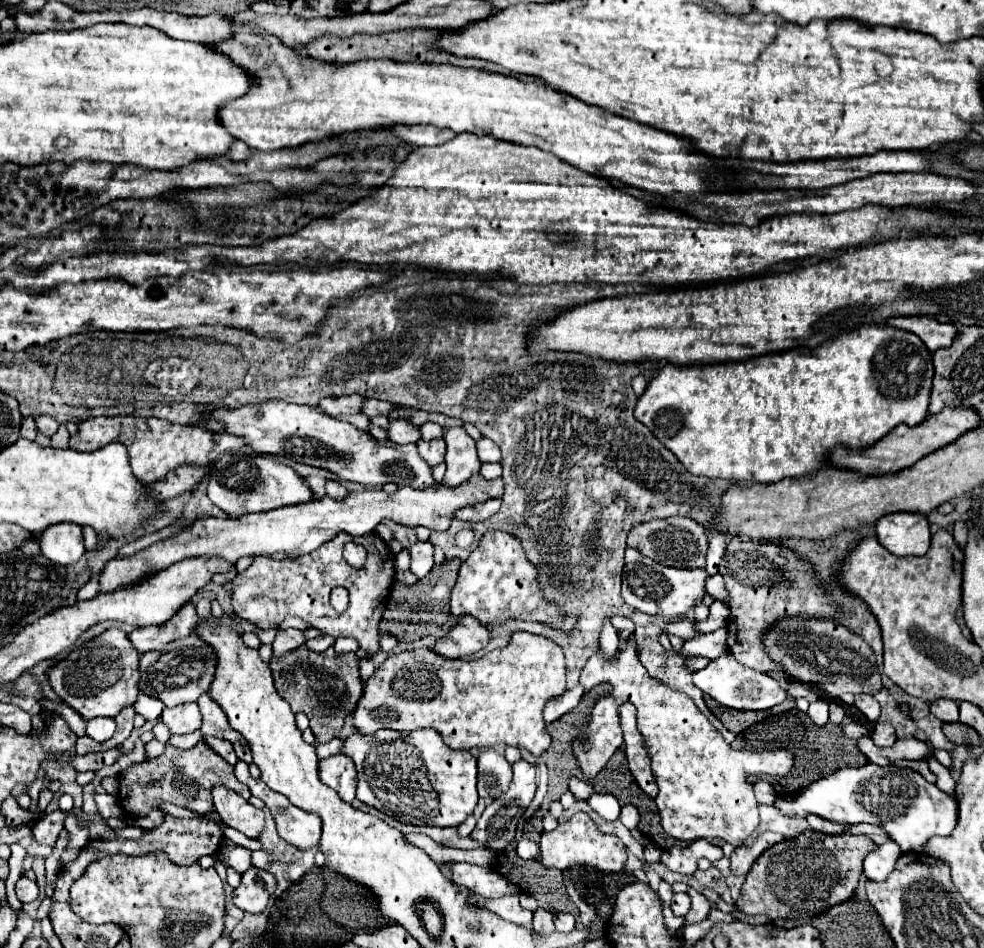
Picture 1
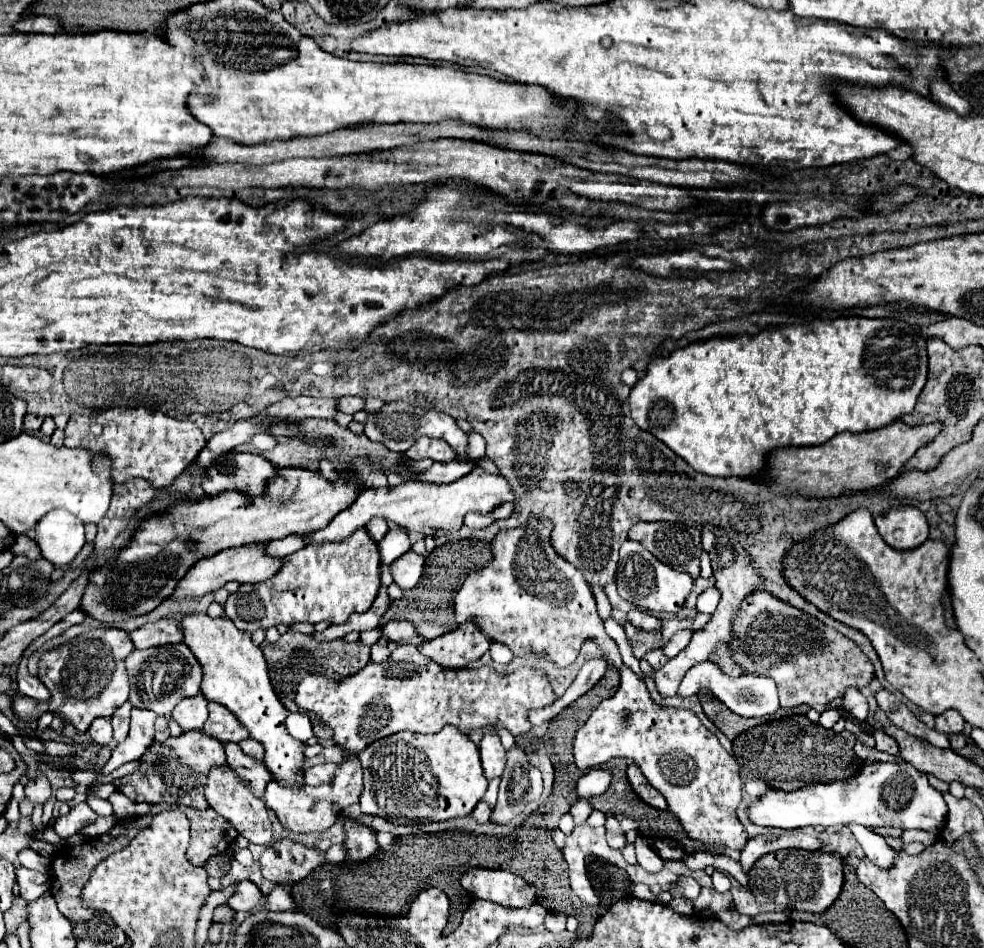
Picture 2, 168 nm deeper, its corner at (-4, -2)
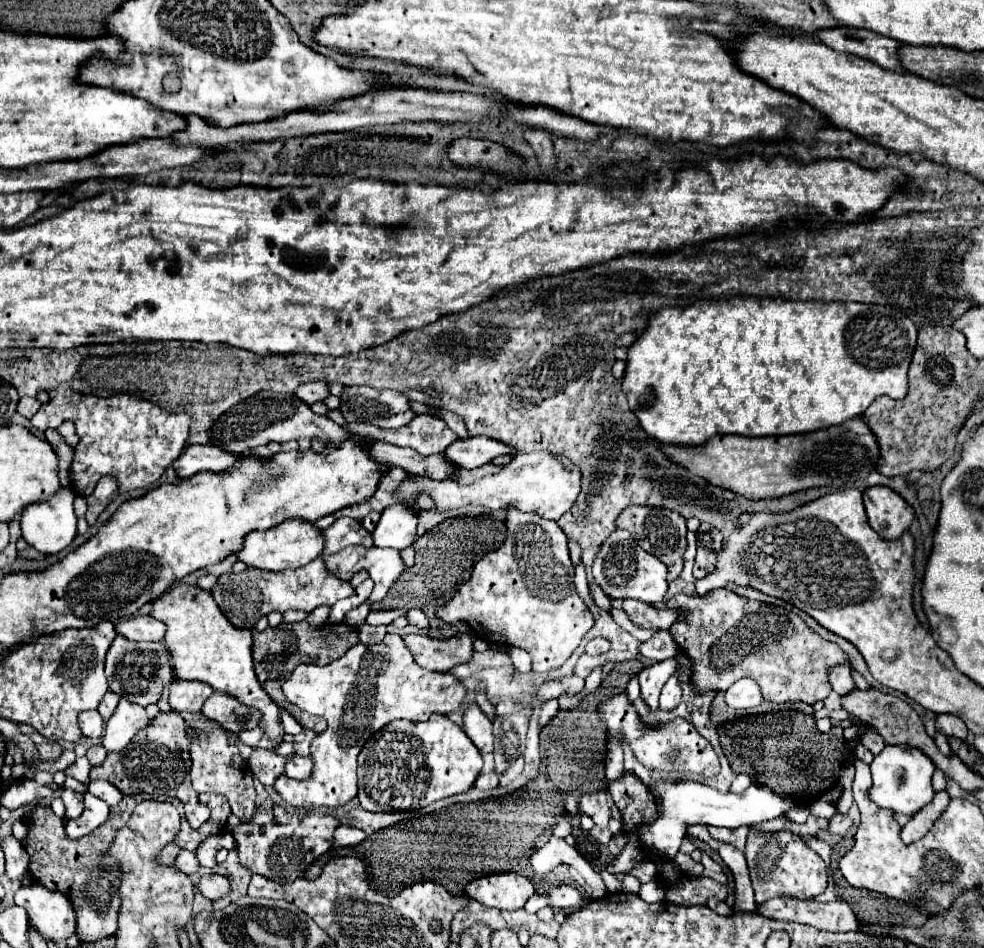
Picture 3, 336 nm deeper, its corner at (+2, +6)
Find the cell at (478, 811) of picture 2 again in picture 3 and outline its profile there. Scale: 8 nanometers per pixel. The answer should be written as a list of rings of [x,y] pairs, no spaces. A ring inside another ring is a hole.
[[[493,769],[491,773],[481,773],[479,777],[477,777],[477,781],[475,781],[475,787],[477,789],[481,789],[481,791],[489,791],[489,789],[495,789],[499,785],[499,775],[497,775],[497,771]]]

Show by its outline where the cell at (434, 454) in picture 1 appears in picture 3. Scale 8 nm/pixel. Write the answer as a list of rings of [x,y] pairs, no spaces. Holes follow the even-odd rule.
[[[417,415],[411,425],[405,425],[401,429],[379,429],[363,423],[343,423],[345,431],[353,431],[357,435],[369,435],[379,441],[387,441],[391,445],[399,447],[411,447],[421,455],[433,455],[445,451],[453,441],[459,437],[437,417],[431,415]]]

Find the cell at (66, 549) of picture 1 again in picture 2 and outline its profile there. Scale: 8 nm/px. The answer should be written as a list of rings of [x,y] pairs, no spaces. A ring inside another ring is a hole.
[[[63,509],[47,513],[37,523],[35,543],[39,545],[41,555],[55,567],[69,565],[85,545],[83,523]]]

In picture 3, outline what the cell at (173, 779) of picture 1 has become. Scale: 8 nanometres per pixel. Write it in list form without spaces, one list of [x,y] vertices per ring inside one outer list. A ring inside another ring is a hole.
[[[177,711],[159,713],[155,719],[141,729],[127,749],[119,753],[107,753],[105,761],[91,769],[91,781],[105,779],[113,783],[123,795],[135,793],[151,793],[151,795],[167,795],[177,797],[185,805],[185,817],[191,827],[201,827],[209,819],[209,809],[197,801],[197,793],[191,787],[189,777],[191,761],[189,761],[189,741],[185,735],[183,717]]]

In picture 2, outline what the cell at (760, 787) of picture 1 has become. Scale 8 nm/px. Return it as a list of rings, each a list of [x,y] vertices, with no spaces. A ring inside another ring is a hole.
[[[747,781],[745,783],[745,791],[751,795],[751,797],[763,797],[763,793],[767,793],[767,785],[763,781]]]

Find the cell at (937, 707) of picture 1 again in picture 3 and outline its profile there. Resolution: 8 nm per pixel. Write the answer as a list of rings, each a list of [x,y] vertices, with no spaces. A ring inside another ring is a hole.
[[[939,715],[937,717],[937,731],[947,737],[957,737],[961,741],[967,739],[967,727],[965,723],[955,715]]]

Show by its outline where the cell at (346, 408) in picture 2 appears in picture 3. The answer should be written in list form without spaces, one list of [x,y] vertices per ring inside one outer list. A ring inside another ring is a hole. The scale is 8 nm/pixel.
[[[309,381],[305,385],[299,385],[295,389],[295,395],[301,401],[305,401],[307,405],[311,405],[315,401],[323,401],[329,395],[329,391],[327,391],[327,385],[325,383],[321,383],[321,381]]]

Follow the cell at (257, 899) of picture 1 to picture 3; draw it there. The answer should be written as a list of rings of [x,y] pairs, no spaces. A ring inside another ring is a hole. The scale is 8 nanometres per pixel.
[[[203,875],[197,883],[197,889],[201,891],[203,897],[213,901],[225,895],[227,891],[231,891],[231,883],[227,877],[221,877],[221,875]]]

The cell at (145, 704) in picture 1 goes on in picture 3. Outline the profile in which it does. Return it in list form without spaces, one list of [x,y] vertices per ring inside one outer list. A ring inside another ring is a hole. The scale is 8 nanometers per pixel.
[[[121,697],[115,713],[107,721],[105,735],[103,735],[103,747],[107,751],[123,751],[125,745],[133,739],[133,735],[147,725],[147,713],[141,705],[135,705]]]

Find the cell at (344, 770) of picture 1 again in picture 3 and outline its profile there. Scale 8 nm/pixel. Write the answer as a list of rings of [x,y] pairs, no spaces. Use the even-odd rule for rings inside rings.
[[[291,757],[287,759],[287,765],[285,765],[285,771],[283,775],[289,777],[289,779],[307,779],[311,775],[311,757]]]

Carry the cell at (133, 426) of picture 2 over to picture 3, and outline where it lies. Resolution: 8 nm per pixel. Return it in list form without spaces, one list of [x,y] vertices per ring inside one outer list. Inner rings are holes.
[[[61,383],[49,391],[49,403],[33,415],[31,425],[39,431],[57,429],[63,421],[75,423],[79,445],[71,463],[71,487],[75,495],[89,497],[97,481],[105,475],[115,477],[119,493],[155,483],[163,471],[179,457],[189,437],[189,415],[167,413],[151,401],[137,395],[95,397],[73,391]]]

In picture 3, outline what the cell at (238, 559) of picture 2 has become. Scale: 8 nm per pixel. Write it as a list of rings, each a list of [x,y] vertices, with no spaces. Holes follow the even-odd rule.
[[[289,519],[273,529],[249,533],[237,557],[245,561],[249,567],[267,569],[267,571],[285,571],[285,569],[297,569],[297,567],[307,565],[309,561],[321,555],[323,547],[325,547],[325,539],[323,539],[321,529],[315,527],[315,523],[301,521],[301,519]]]

